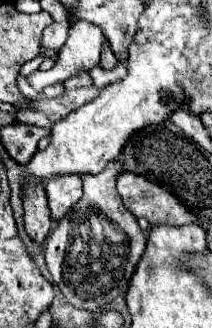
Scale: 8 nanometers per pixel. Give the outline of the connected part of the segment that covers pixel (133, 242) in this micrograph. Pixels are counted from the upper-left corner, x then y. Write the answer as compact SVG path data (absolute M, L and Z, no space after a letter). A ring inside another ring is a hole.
M109 163L97 175L85 175L83 199L51 227L45 241L45 263L51 271L53 283L63 293L67 303L77 309L101 311L115 297L123 295L129 279L145 251L145 233L137 225L137 219L123 207L119 193L115 191L115 177L123 171L117 163Z

